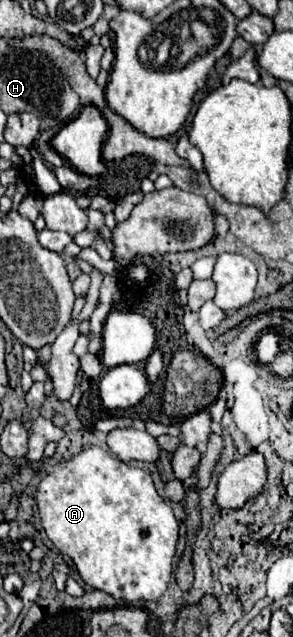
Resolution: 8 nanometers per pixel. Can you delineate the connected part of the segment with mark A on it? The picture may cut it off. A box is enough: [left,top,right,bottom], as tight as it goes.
[39,448,179,602]

